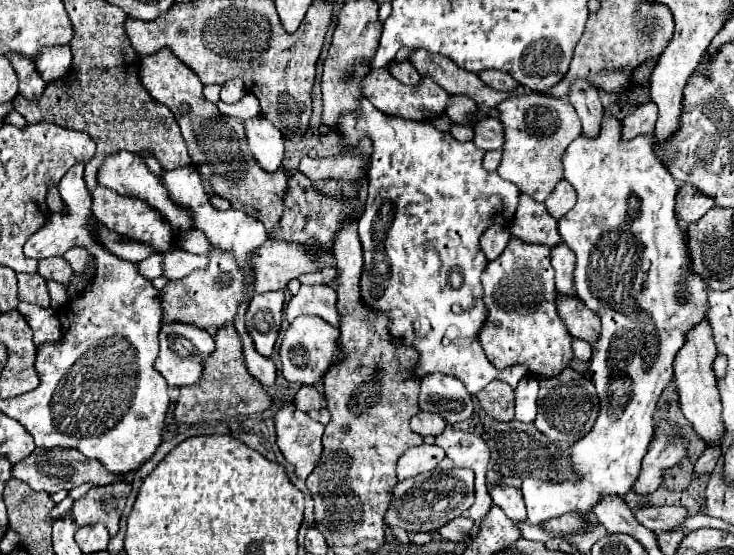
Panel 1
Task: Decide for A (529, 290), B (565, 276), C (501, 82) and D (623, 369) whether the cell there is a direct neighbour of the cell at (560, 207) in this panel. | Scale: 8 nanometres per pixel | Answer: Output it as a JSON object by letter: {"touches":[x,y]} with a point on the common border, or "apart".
{"A":"apart","B":"apart","C":"apart","D":{"touches":[576,197]}}

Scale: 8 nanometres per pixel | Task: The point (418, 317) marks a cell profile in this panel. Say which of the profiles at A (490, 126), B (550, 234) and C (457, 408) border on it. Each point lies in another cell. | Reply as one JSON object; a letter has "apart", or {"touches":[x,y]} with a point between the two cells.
{"A":{"touches":[477,147]},"B":{"touches":[516,206]},"C":{"touches":[451,376]}}

